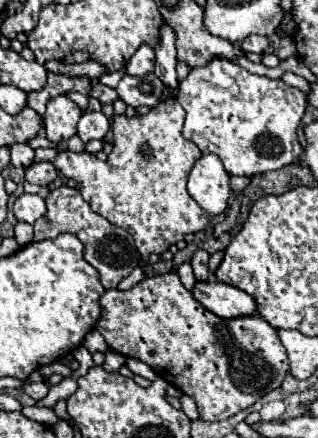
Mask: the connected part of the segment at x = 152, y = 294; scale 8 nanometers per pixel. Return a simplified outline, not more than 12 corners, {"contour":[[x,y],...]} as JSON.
{"contour":[[175,273],[101,295],[95,329],[237,415],[289,373],[259,315],[221,319]]}

